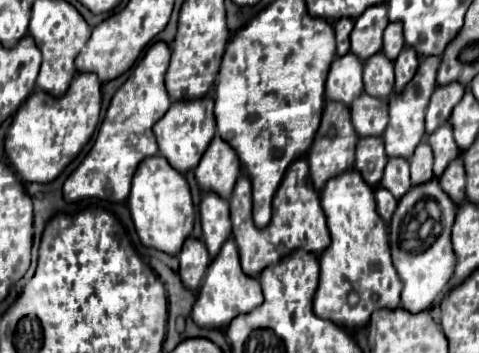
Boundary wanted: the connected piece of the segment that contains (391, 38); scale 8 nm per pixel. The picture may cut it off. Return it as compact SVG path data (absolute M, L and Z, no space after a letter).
M390 23L384 31L384 47L382 53L394 61L400 55L400 49L404 49L404 35L402 35L402 25L400 23Z

